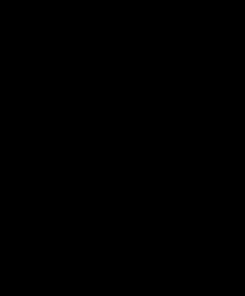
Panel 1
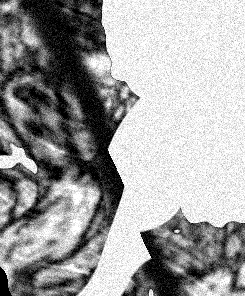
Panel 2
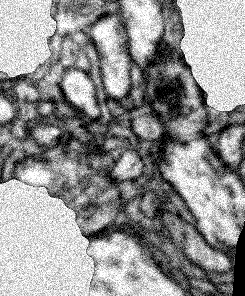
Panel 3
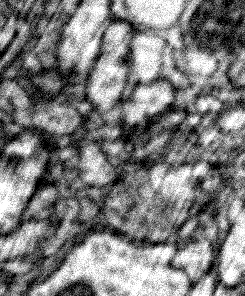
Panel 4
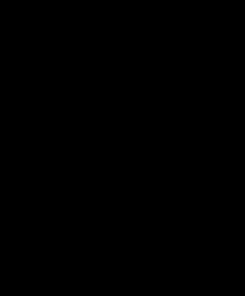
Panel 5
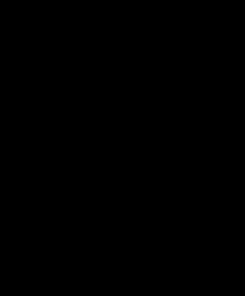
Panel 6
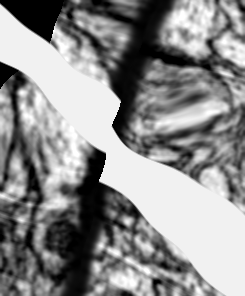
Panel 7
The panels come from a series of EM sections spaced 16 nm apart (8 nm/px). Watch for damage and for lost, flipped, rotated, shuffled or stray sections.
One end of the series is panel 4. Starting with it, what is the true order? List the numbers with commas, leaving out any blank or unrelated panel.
4, 2, 3, 7

